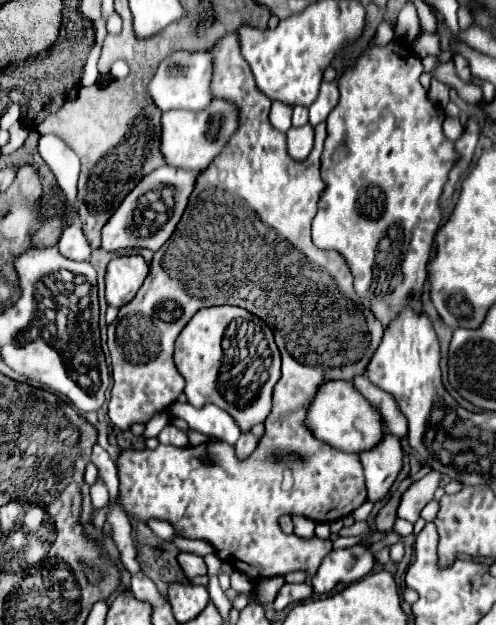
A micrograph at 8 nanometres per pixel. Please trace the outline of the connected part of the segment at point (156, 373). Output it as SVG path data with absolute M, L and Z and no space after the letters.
M231 32L221 38L213 46L213 54L213 96L237 102L241 108L241 128L213 164L201 172L181 222L173 236L155 252L143 286L131 302L119 308L117 318L109 324L107 346L115 380L109 400L109 418L117 428L127 430L133 422L149 422L157 412L167 410L177 400L185 388L185 378L173 364L175 340L195 312L207 306L231 304L265 320L275 332L275 342L283 358L283 374L273 390L273 408L265 420L265 434L249 458L237 458L235 448L227 448L227 444L219 440L185 448L159 444L155 450L125 450L117 460L121 482L118 503L125 512L135 514L143 522L147 518L169 520L169 524L177 528L177 536L209 542L219 552L221 562L243 572L251 580L283 576L295 570L307 570L307 574L313 576L325 554L333 548L331 540L301 540L295 534L287 536L279 528L277 518L289 514L305 516L313 522L335 522L353 514L353 510L367 500L367 488L359 454L337 452L331 444L321 444L321 440L303 426L305 412L309 410L313 392L317 392L325 380L349 382L353 376L365 372L373 352L381 344L385 328L381 320L373 316L373 310L361 304L345 258L339 252L319 250L311 242L311 222L325 186L319 176L319 158L327 137L326 122L314 127L314 145L309 156L301 162L293 160L287 156L285 134L277 132L269 122L271 100L257 90L251 68L241 56L237 34Z

